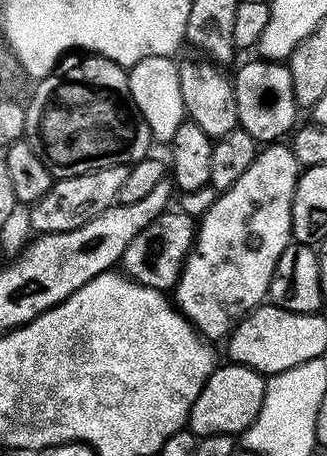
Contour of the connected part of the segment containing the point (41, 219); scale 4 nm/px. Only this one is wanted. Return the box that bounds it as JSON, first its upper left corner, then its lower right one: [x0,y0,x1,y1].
[30,166,127,235]

